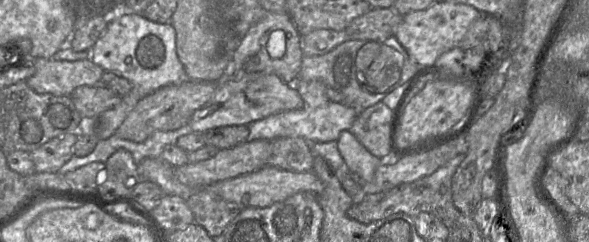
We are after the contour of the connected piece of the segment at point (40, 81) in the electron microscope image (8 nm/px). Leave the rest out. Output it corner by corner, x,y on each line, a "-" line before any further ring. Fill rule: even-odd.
90,58
77,61
33,59
35,74
26,80
39,94
69,96
77,87
98,85
104,70

